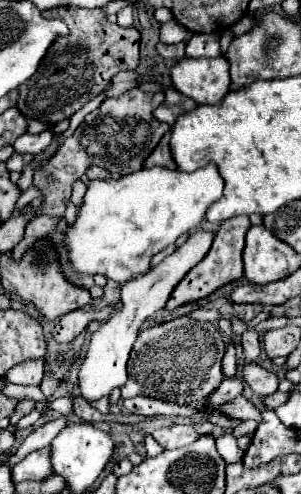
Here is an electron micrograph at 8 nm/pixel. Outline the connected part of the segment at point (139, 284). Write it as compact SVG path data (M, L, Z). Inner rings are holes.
M193 232L187 238L187 242L181 248L177 248L171 256L167 256L159 266L153 266L145 276L139 276L139 278L123 284L123 288L121 288L121 306L123 308L117 314L109 316L109 320L105 320L105 324L101 324L101 328L91 336L87 356L79 368L81 396L89 404L111 394L113 388L121 388L127 382L127 358L137 340L141 324L165 306L165 302L169 300L171 292L181 282L181 278L195 264L199 264L205 258L207 250L211 248L211 242L213 242L211 232Z

